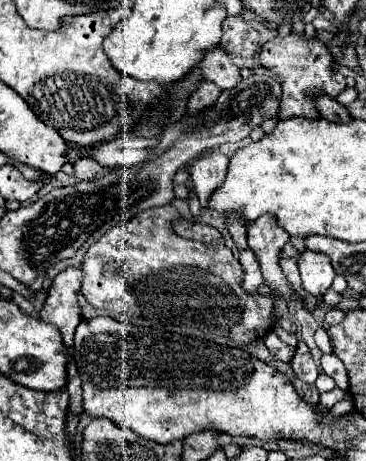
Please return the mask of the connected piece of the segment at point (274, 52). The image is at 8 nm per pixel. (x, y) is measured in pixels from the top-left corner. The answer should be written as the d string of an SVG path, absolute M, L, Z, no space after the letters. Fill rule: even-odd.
M288 34L284 38L280 36L270 38L268 42L262 44L260 64L282 78L282 98L280 98L280 114L278 114L280 120L294 118L294 116L318 118L318 110L314 110L314 98L308 98L304 94L304 90L308 88L320 88L330 98L338 96L346 88L344 76L332 70L334 60L328 48L314 36L310 40L306 40L304 36L296 36L296 34Z

